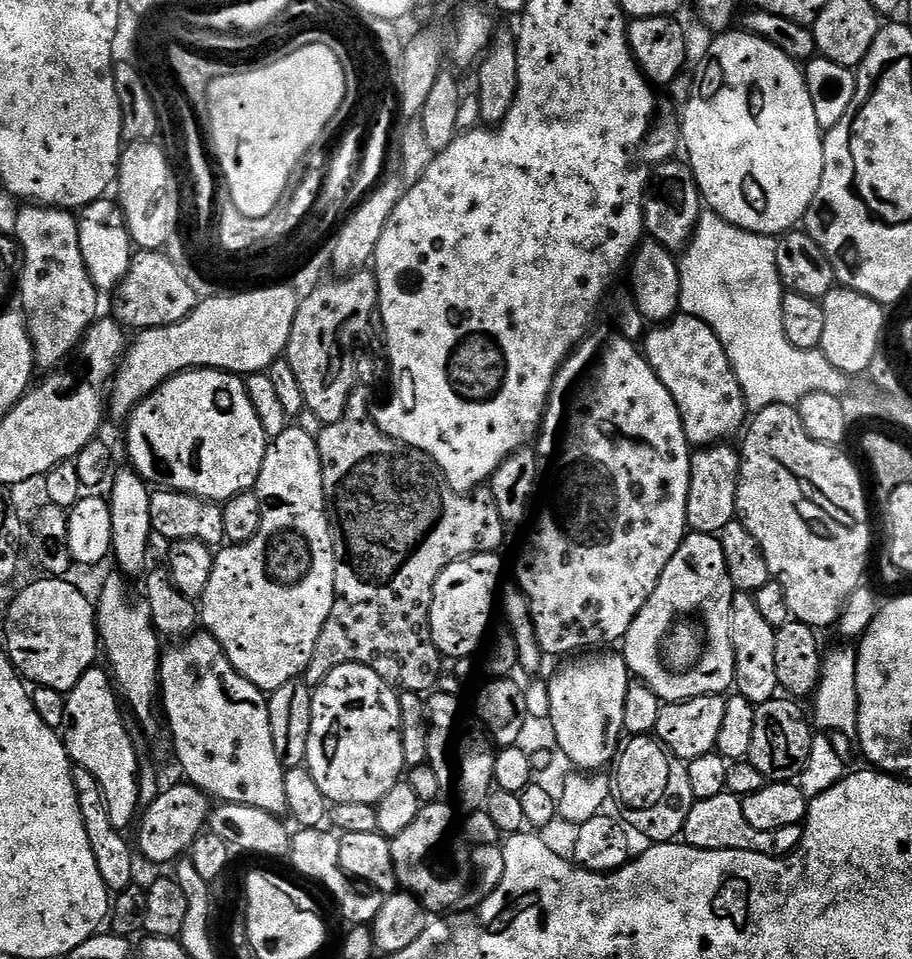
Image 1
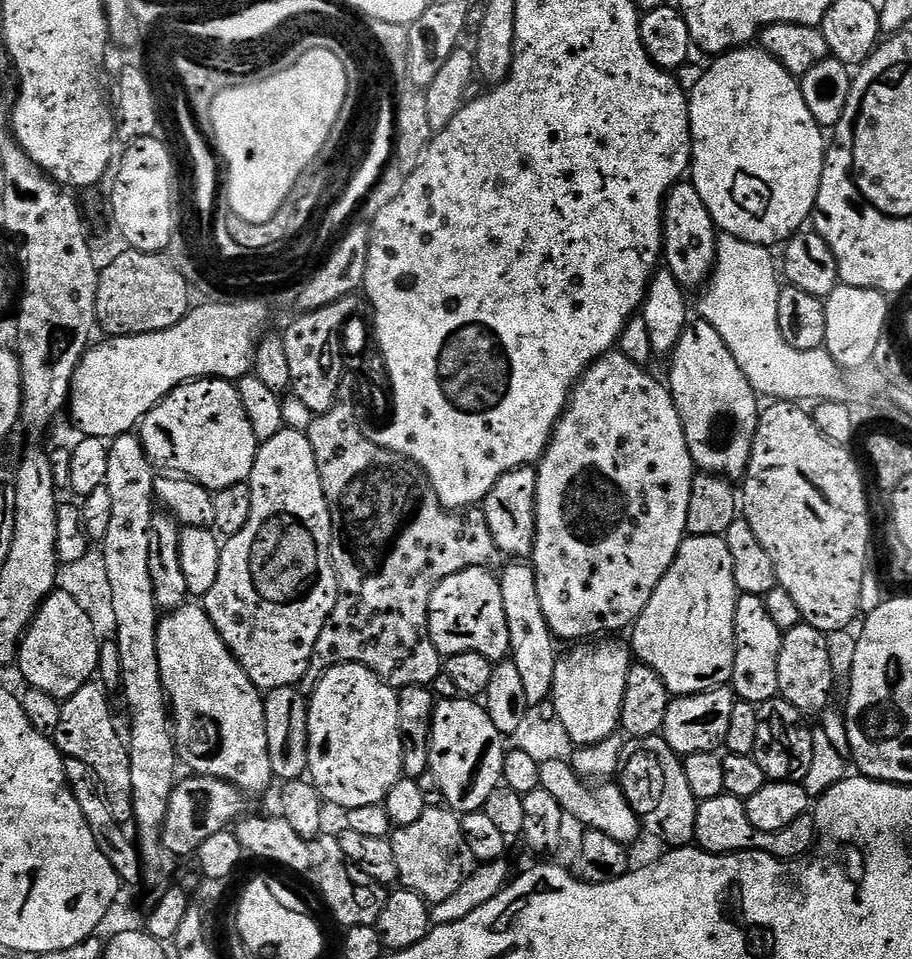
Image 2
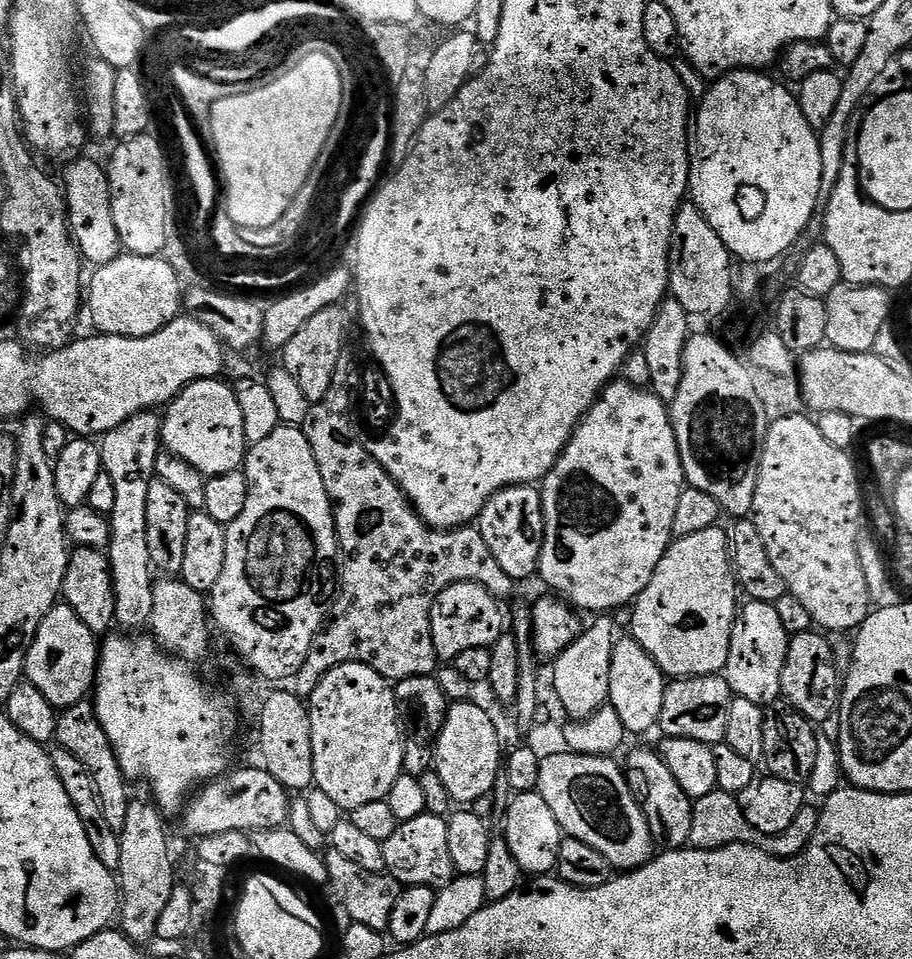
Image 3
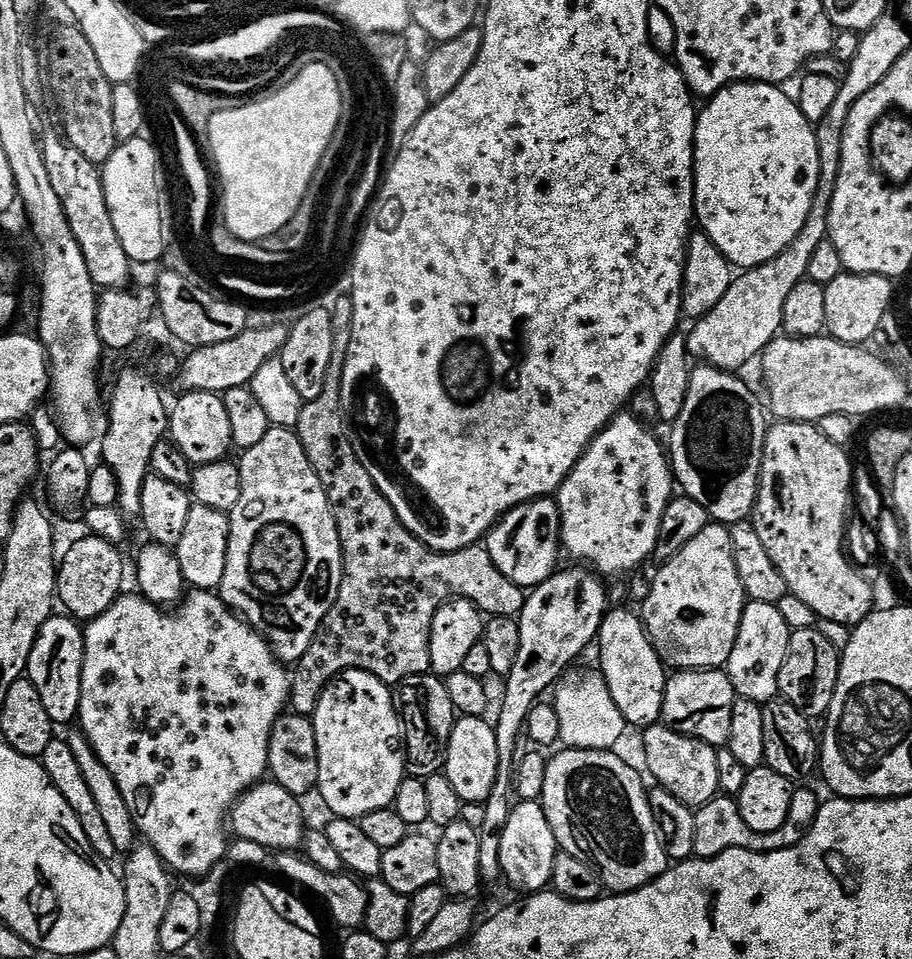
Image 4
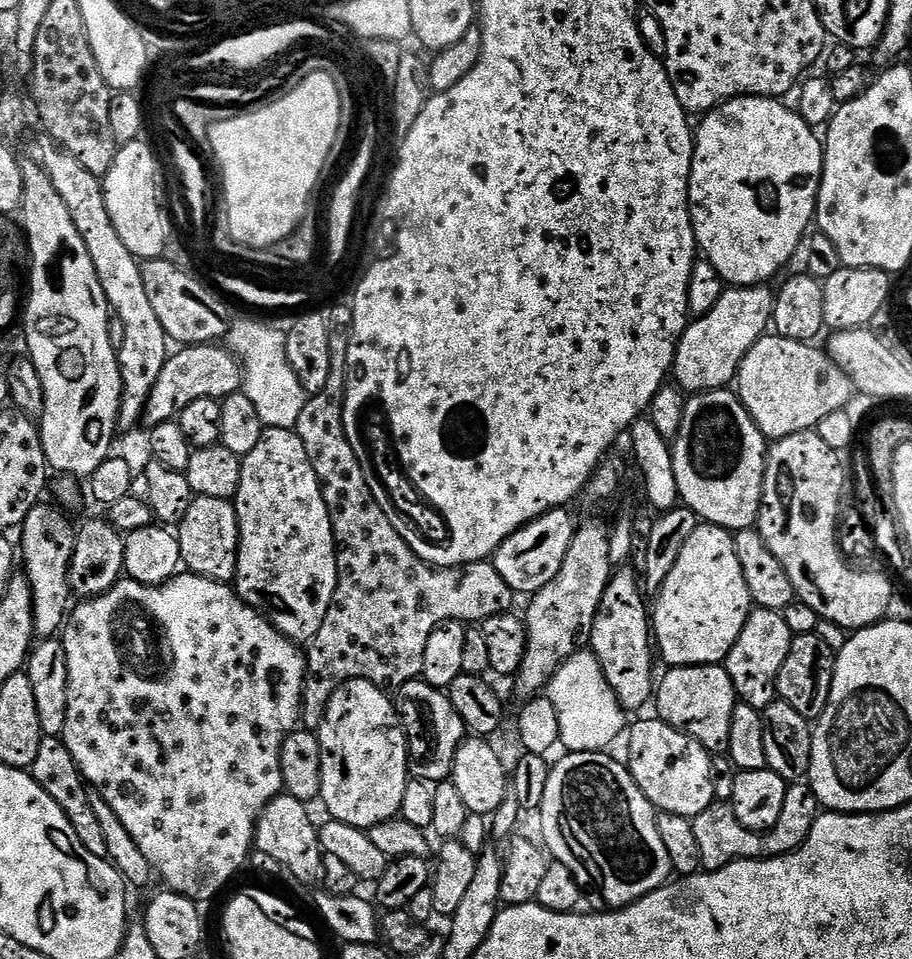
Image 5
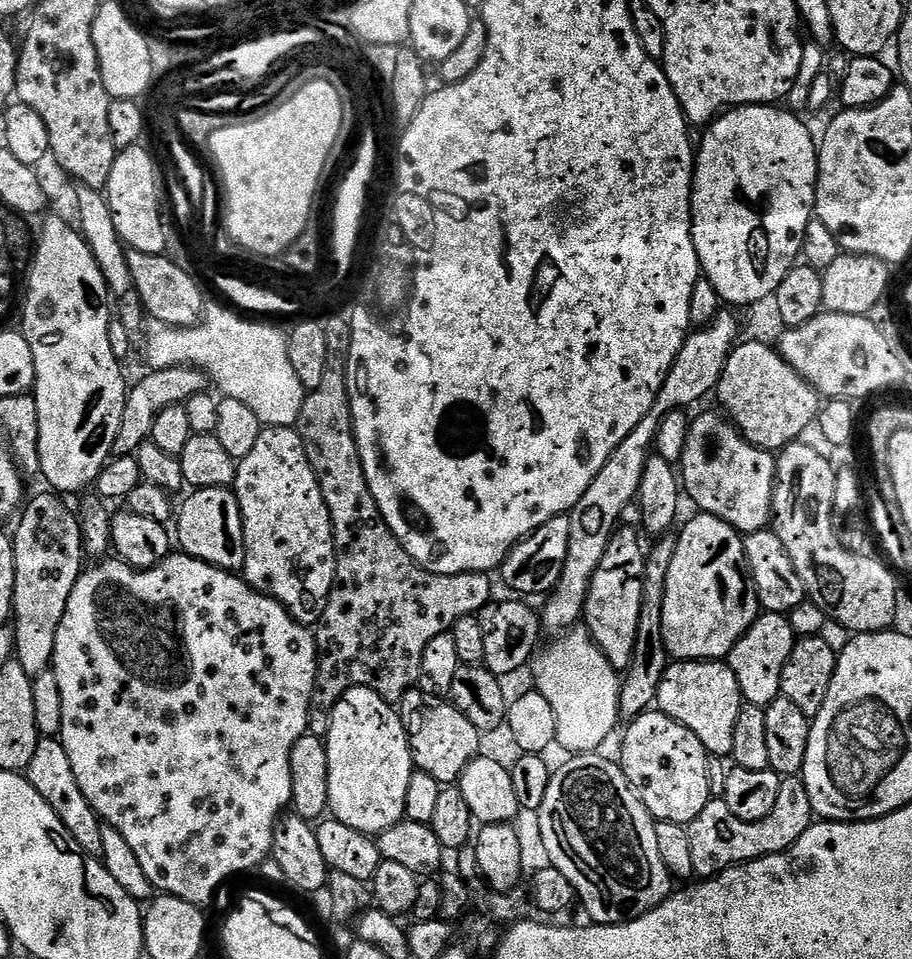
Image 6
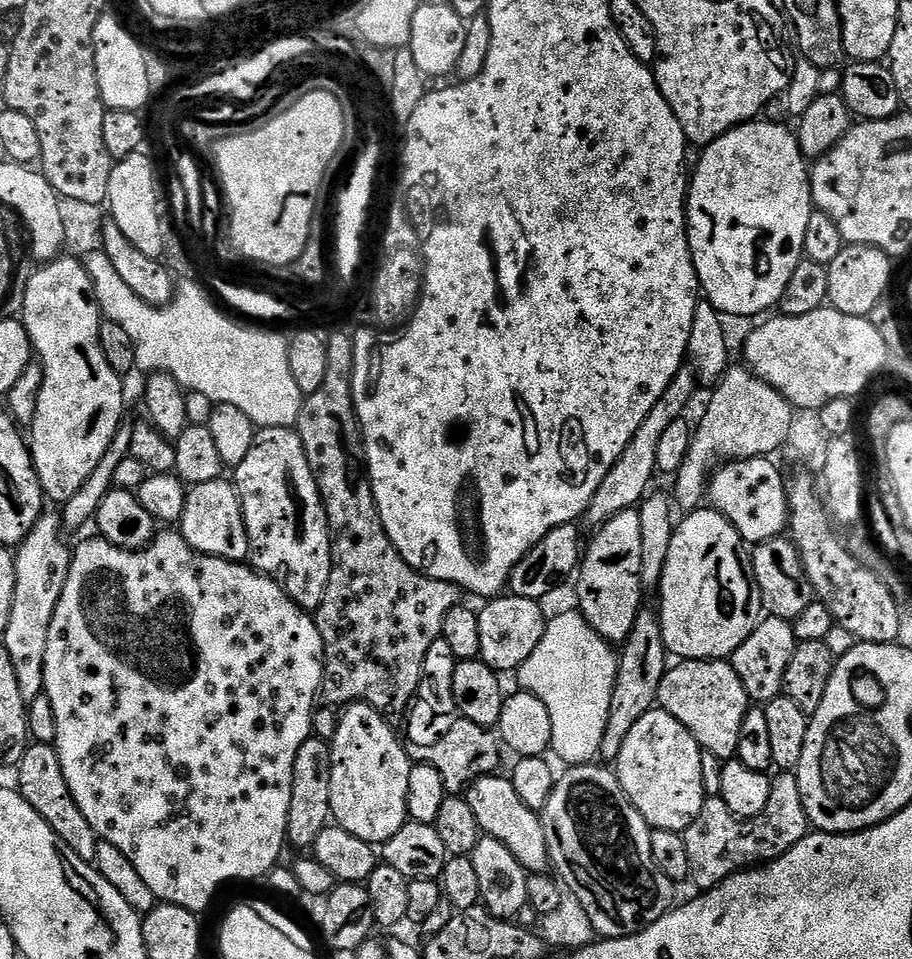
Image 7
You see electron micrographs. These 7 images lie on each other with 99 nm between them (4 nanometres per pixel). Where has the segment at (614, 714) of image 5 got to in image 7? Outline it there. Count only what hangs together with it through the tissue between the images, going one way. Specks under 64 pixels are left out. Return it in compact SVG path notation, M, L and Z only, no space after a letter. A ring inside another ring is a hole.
M573 610L548 620L542 642L538 642L534 654L530 654L530 658L526 658L526 662L522 662L518 669L519 687L536 695L549 711L552 727L550 748L565 760L565 765L586 764L595 761L600 755L602 738L606 734L606 722L610 718L610 698L614 694L617 659L617 649L592 629L583 612Z

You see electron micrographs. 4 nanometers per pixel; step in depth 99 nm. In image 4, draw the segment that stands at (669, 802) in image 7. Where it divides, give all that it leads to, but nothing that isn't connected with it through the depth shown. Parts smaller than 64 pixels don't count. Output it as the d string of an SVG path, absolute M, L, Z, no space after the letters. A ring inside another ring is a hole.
M663 723L643 729L644 760L648 763L648 772L656 779L659 787L666 789L674 798L695 810L710 802L721 791L720 755L706 742L678 734L672 728L665 728Z

